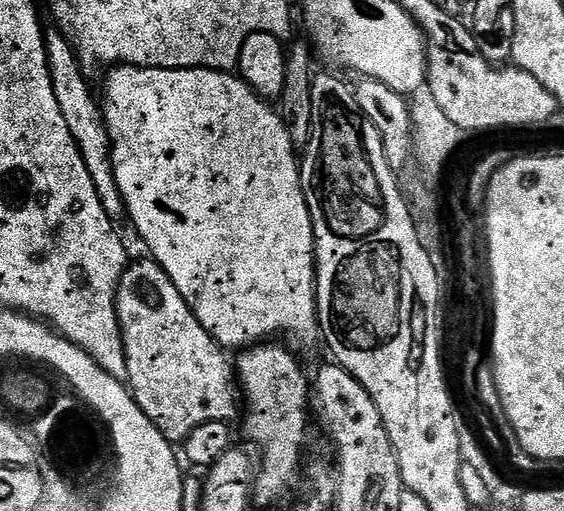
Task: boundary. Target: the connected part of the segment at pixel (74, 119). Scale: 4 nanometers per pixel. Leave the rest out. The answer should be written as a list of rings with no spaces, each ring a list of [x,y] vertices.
[[[51,27],[44,32],[44,52],[45,63],[49,68],[52,79],[52,87],[55,93],[55,99],[59,109],[65,117],[68,131],[72,135],[77,149],[83,155],[83,161],[87,166],[87,171],[91,174],[92,182],[95,183],[95,189],[99,195],[100,203],[103,209],[108,213],[110,219],[119,221],[126,216],[125,205],[122,202],[122,195],[118,190],[118,184],[115,183],[113,165],[112,165],[112,141],[109,132],[106,130],[104,112],[100,104],[93,99],[91,91],[84,77],[83,67],[73,52],[72,46],[62,35],[61,31]]]

